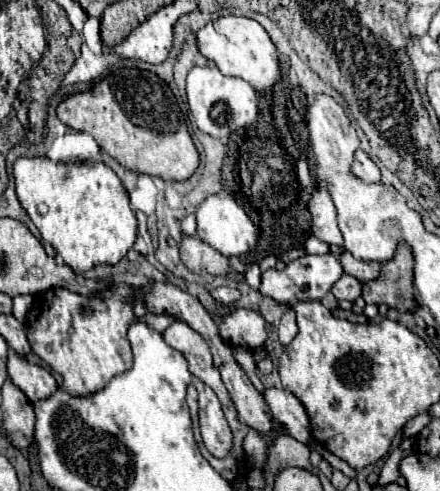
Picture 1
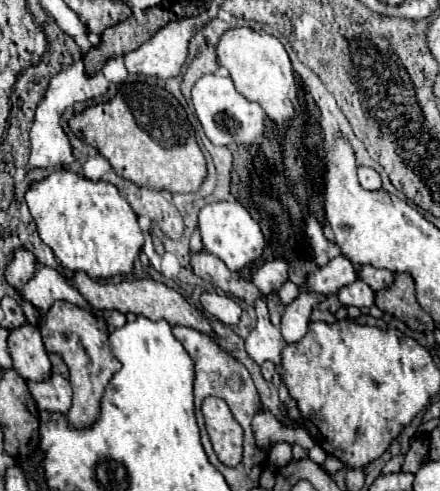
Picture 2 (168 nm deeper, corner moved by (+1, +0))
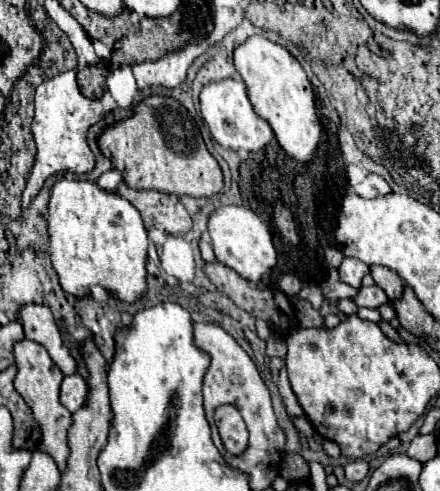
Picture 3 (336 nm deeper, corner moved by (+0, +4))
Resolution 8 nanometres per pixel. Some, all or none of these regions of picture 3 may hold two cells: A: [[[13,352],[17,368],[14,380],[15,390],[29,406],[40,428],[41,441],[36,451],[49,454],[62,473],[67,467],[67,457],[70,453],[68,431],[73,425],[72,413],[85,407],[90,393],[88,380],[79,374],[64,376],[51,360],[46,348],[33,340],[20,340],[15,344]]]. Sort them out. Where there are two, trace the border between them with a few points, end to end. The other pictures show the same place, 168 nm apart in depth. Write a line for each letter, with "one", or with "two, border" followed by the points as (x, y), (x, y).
A: two, border (64, 376), (59, 384), (59, 402), (72, 412)

